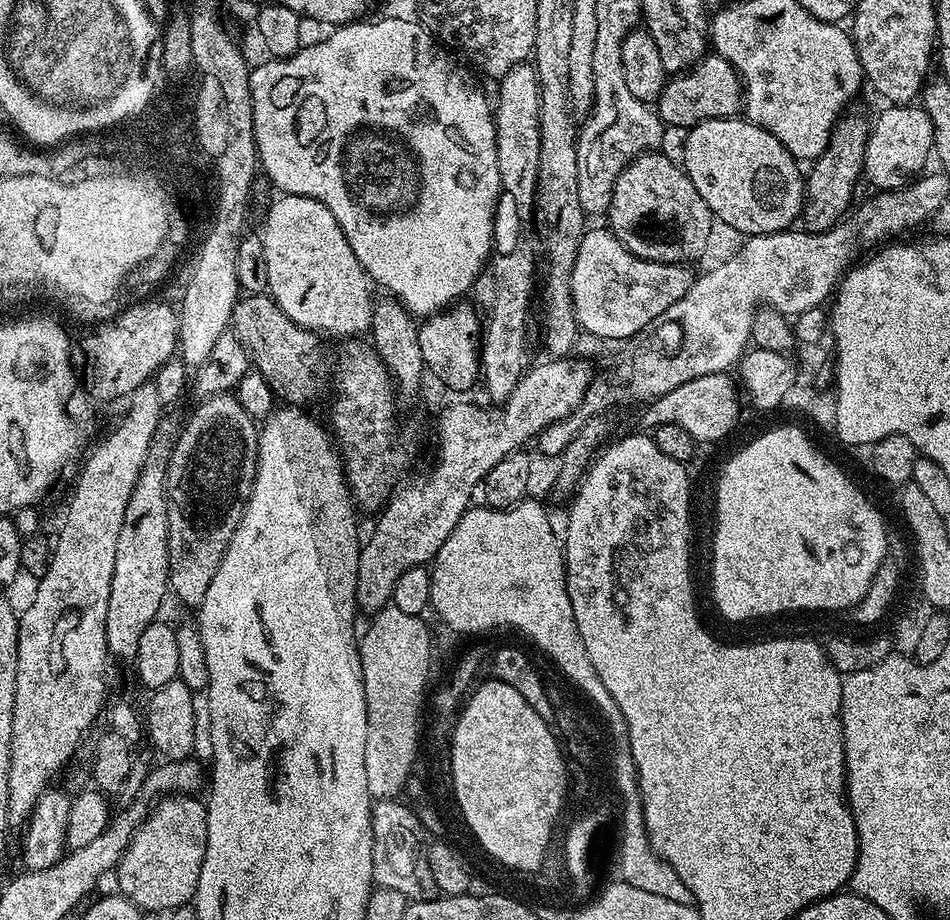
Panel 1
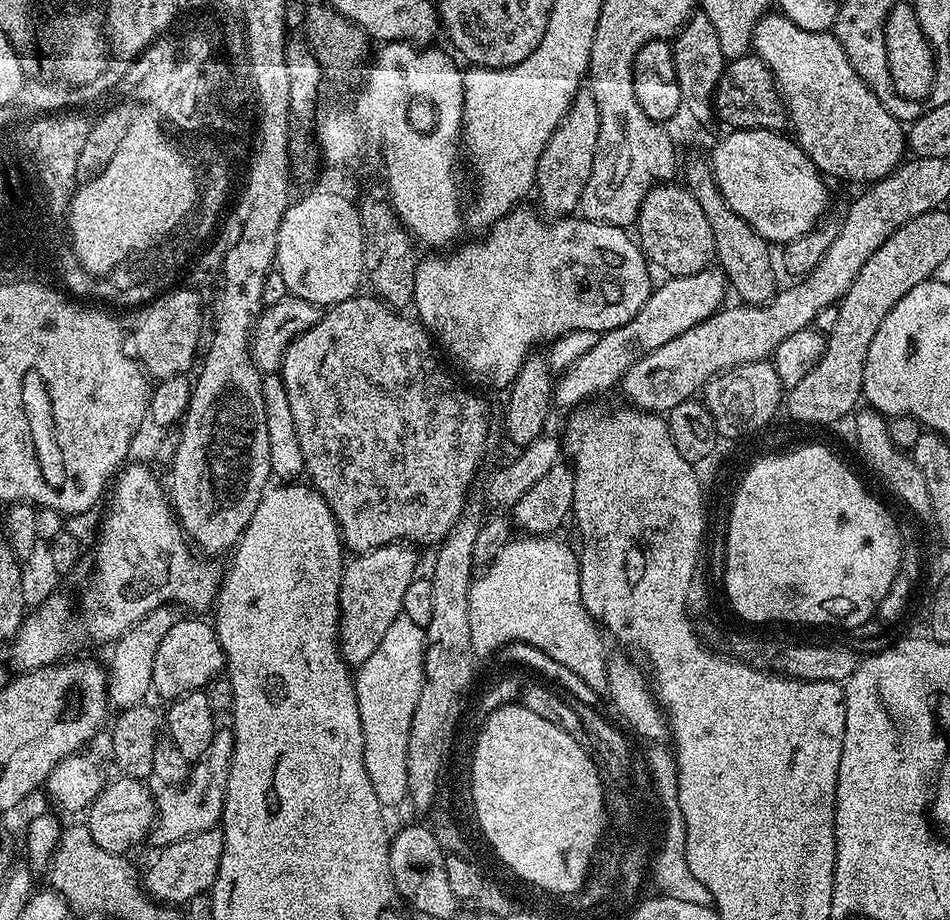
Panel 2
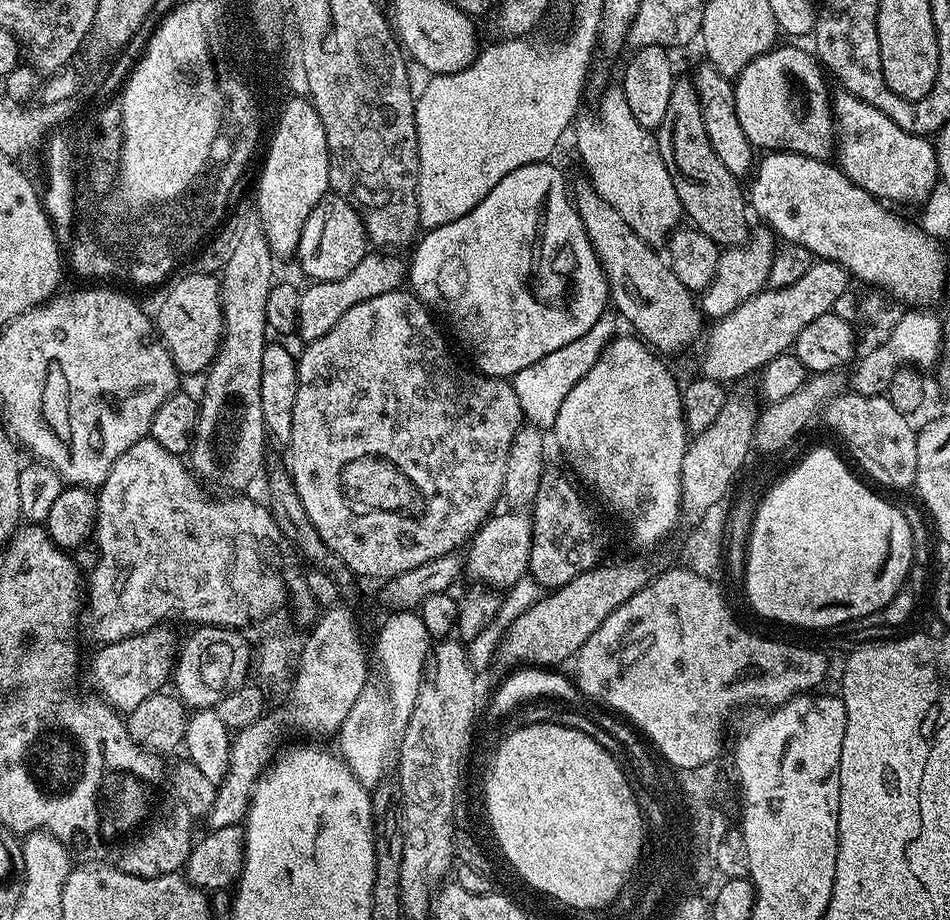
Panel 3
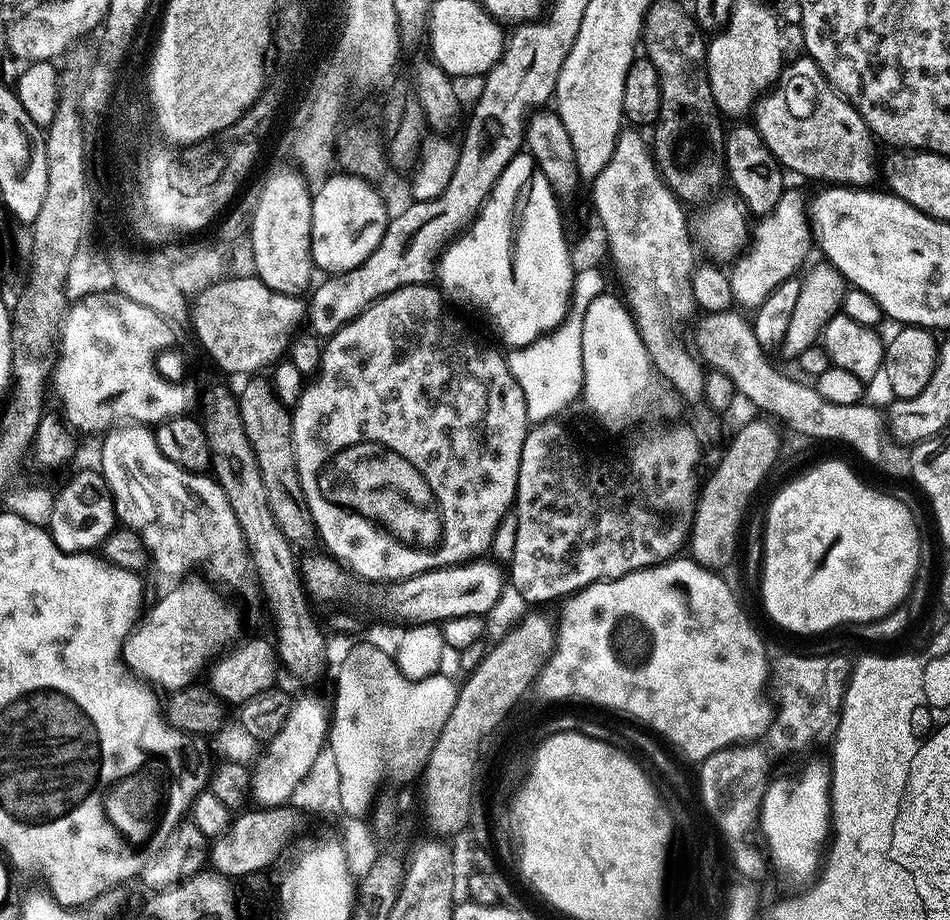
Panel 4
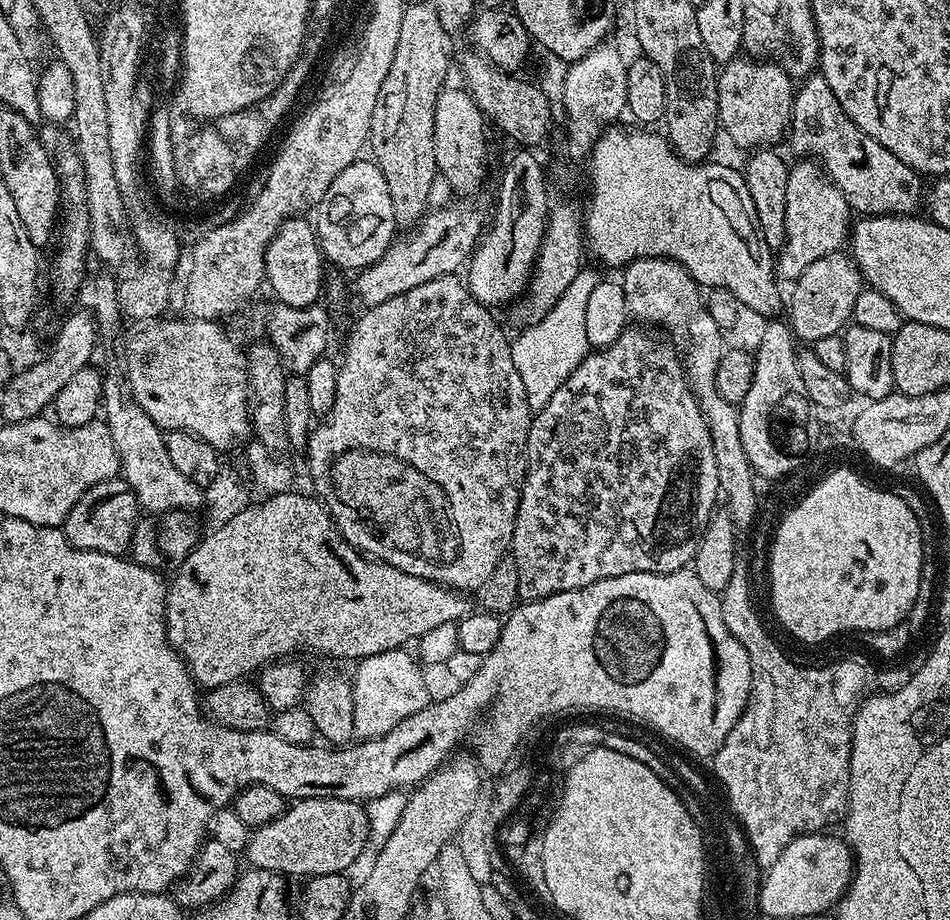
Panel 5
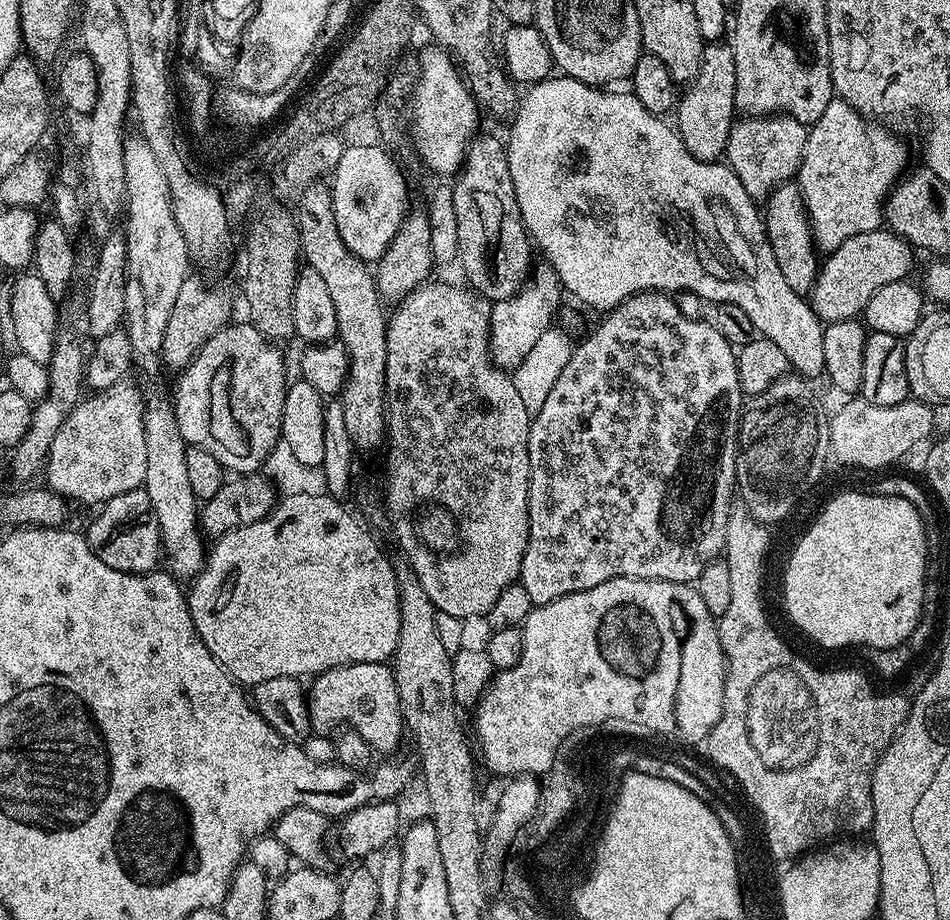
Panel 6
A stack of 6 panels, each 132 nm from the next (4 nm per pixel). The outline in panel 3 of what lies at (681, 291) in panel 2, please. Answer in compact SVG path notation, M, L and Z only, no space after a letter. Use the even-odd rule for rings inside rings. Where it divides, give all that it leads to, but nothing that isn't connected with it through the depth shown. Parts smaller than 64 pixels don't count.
M760 227L757 232L755 229L743 244L728 246L721 251L716 277L710 282L710 286L704 289L698 300L705 317L713 321L721 320L726 314L742 306L751 296L764 291L768 284L772 259L776 256L778 240L767 227Z

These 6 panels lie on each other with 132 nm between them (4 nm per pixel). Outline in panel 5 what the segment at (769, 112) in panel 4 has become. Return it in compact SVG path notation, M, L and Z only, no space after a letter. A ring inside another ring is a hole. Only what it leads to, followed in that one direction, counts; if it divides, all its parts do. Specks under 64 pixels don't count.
M813 74L803 81L804 84L795 89L792 98L792 123L786 133L786 144L789 144L800 158L818 158L818 163L828 177L834 181L842 190L853 213L864 216L910 216L917 211L916 207L921 207L926 196L926 184L921 173L915 172L908 164L902 162L882 142L870 138L870 134L854 123L851 118L844 113L838 98L834 98L834 90L826 82L826 78L819 74Z

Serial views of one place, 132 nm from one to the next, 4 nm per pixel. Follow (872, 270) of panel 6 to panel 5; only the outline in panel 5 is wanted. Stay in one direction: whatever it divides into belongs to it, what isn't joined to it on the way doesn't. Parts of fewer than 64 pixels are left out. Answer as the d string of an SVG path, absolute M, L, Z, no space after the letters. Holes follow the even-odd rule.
M844 250L831 252L808 266L792 288L790 327L799 341L815 344L822 338L839 335L851 321L864 279L856 260Z

